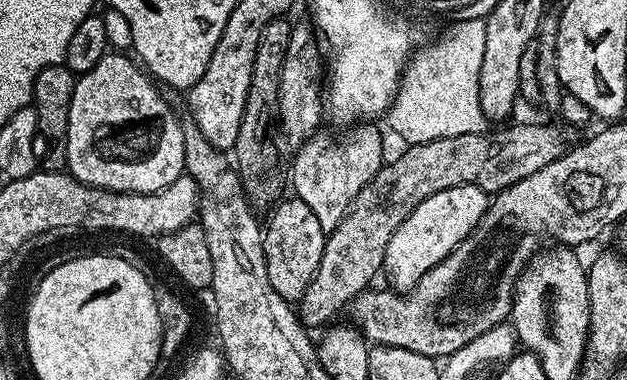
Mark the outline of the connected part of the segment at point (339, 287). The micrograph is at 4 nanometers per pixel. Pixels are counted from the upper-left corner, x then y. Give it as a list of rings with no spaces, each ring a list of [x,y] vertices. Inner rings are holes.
[[[507,124],[505,127],[498,127],[493,131],[487,131],[484,133],[473,133],[472,135],[456,135],[455,137],[443,137],[441,135],[435,136],[428,143],[423,145],[412,145],[403,148],[403,153],[399,155],[395,161],[387,160],[383,164],[380,171],[376,171],[376,175],[372,175],[372,179],[368,179],[368,183],[364,183],[364,187],[360,187],[360,193],[356,195],[356,199],[352,203],[352,207],[344,215],[344,219],[335,229],[329,230],[326,235],[326,242],[324,243],[324,255],[320,255],[320,267],[316,267],[316,275],[312,279],[312,283],[308,283],[308,291],[298,300],[296,303],[296,312],[298,318],[301,319],[303,325],[306,326],[307,330],[314,331],[317,325],[326,327],[335,320],[334,315],[343,307],[349,306],[353,302],[354,298],[360,293],[366,292],[367,289],[371,288],[374,276],[379,276],[380,270],[383,268],[382,260],[386,254],[386,248],[388,247],[388,239],[396,231],[396,227],[400,227],[400,223],[404,223],[404,219],[408,219],[408,215],[412,215],[412,211],[416,207],[420,207],[420,203],[424,203],[424,199],[428,199],[432,195],[436,195],[436,191],[448,191],[448,187],[464,187],[465,185],[475,185],[483,189],[487,195],[493,195],[504,191],[508,187],[512,187],[512,183],[516,183],[520,179],[528,179],[528,175],[532,175],[535,171],[540,171],[540,167],[548,167],[548,163],[552,163],[556,159],[560,159],[566,154],[568,146],[571,144],[570,137],[565,133],[567,130],[563,128],[561,124],[558,125],[510,125]]]

